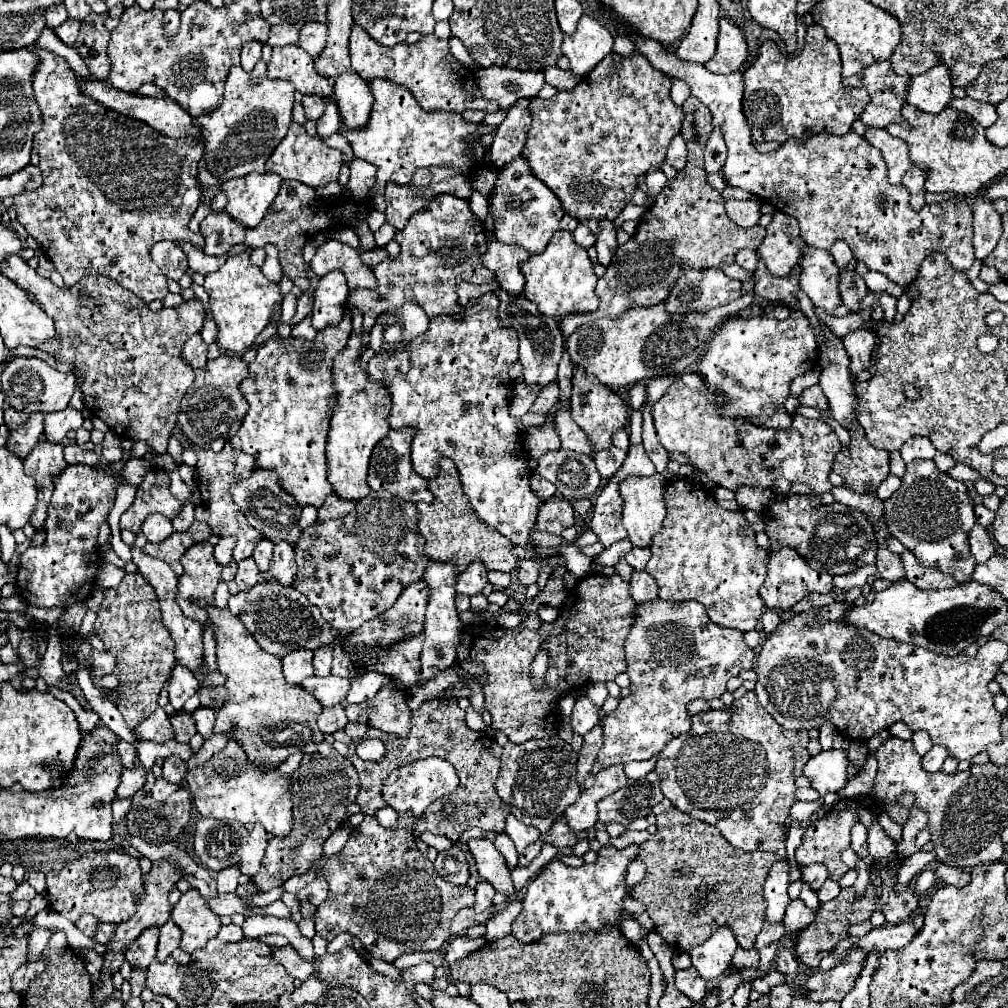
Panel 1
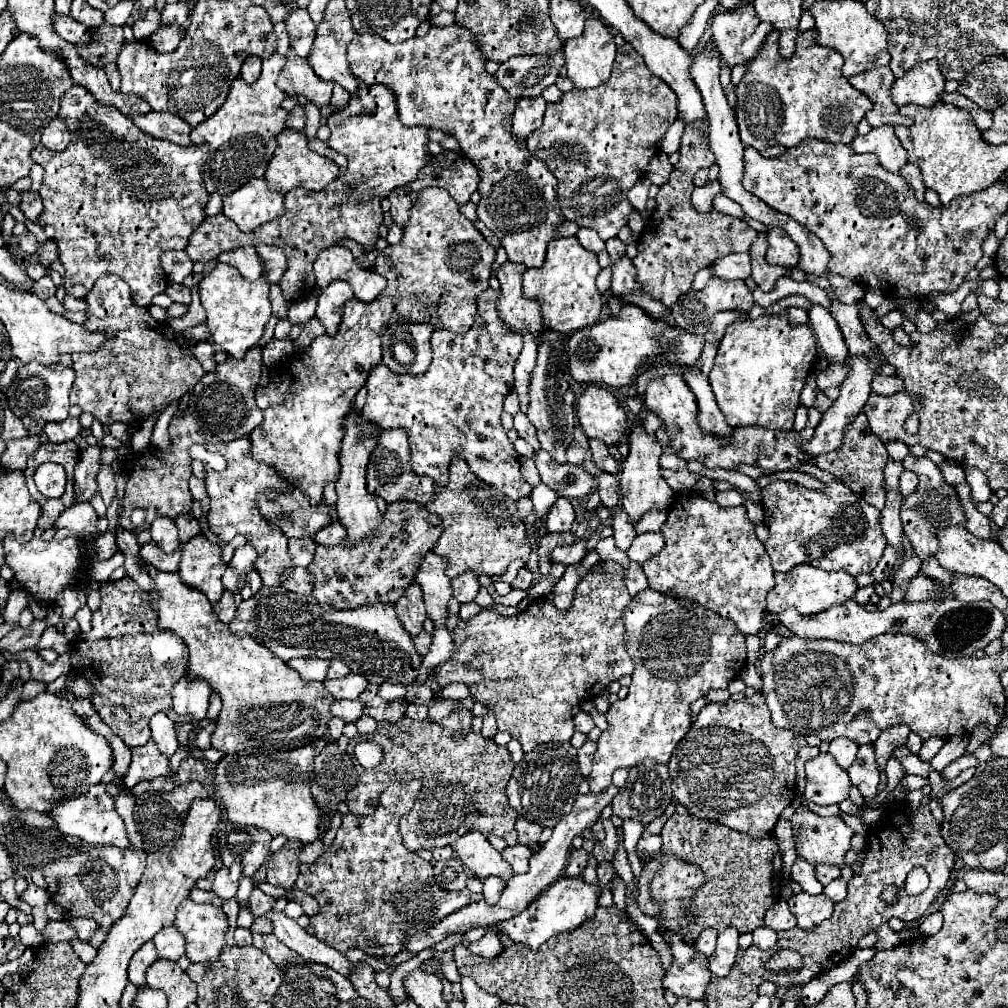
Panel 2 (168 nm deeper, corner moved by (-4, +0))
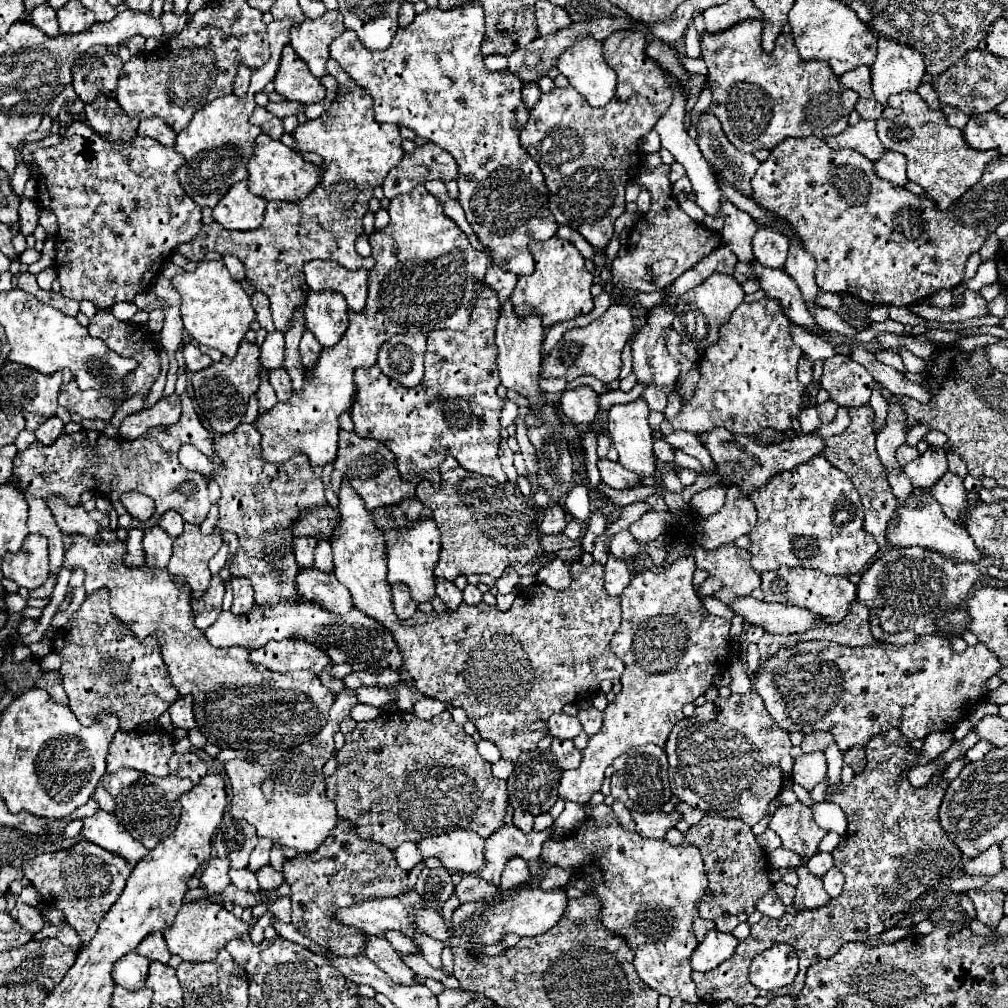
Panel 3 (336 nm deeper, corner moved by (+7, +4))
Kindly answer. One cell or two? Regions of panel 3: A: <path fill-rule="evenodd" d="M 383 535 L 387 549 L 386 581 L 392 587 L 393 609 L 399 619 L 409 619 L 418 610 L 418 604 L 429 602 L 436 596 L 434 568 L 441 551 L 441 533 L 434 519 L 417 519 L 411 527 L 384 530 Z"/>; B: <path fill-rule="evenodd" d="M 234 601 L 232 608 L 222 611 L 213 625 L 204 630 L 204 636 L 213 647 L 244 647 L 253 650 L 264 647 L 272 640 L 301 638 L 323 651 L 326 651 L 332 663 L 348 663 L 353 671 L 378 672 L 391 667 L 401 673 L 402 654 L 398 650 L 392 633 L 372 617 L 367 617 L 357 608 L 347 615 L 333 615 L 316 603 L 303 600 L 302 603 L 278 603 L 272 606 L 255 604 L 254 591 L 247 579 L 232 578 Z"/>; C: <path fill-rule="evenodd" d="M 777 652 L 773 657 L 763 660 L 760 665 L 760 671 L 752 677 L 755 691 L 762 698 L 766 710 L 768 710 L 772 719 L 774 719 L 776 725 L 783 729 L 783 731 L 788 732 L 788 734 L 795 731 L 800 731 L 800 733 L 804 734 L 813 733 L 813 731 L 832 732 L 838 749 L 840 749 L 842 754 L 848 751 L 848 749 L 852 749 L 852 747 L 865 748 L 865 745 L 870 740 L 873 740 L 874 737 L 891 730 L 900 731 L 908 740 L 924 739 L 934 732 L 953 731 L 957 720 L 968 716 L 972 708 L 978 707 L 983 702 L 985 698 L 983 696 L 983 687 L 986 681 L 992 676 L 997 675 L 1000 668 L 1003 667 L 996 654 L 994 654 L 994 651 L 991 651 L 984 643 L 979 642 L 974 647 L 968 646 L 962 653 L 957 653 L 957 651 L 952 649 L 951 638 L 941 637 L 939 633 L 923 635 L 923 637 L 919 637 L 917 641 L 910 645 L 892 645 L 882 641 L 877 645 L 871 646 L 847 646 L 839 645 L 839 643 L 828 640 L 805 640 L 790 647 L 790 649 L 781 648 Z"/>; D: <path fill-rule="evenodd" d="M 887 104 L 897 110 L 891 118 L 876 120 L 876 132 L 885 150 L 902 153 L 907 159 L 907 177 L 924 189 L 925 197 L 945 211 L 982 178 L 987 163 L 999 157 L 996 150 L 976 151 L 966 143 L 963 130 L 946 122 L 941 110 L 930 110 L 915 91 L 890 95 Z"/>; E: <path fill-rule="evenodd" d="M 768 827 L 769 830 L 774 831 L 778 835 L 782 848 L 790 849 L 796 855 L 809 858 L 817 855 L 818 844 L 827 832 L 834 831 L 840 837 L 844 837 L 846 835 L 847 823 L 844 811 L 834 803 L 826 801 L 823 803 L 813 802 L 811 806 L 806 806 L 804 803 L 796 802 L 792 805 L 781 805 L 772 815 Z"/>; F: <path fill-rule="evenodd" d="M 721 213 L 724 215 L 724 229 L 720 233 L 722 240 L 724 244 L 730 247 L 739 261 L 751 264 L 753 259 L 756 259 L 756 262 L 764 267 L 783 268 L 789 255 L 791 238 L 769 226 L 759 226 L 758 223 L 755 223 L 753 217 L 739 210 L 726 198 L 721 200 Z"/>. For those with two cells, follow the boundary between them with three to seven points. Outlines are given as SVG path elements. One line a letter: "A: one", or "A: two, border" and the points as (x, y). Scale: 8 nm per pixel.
A: two, border (391, 586), (394, 583), (402, 582), (408, 587), (409, 595), (419, 603)
B: two, border (255, 605), (244, 614), (235, 615), (229, 611)
C: one
D: one
E: two, border (809, 806), (813, 820), (827, 831)
F: two, border (759, 226), (750, 242), (753, 258)

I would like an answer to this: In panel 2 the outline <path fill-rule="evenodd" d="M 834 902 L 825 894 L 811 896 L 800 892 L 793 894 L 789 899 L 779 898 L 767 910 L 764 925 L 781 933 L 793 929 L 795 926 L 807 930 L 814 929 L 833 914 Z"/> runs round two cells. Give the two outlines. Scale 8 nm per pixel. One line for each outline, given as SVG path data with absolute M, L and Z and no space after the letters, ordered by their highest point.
M800 892L786 900L789 911L797 919L797 926L804 930L814 929L833 914L834 902L823 893L811 896Z
M779 898L779 900L767 910L764 917L764 925L773 929L777 934L797 926L797 919L794 917L793 912L789 911L787 900Z

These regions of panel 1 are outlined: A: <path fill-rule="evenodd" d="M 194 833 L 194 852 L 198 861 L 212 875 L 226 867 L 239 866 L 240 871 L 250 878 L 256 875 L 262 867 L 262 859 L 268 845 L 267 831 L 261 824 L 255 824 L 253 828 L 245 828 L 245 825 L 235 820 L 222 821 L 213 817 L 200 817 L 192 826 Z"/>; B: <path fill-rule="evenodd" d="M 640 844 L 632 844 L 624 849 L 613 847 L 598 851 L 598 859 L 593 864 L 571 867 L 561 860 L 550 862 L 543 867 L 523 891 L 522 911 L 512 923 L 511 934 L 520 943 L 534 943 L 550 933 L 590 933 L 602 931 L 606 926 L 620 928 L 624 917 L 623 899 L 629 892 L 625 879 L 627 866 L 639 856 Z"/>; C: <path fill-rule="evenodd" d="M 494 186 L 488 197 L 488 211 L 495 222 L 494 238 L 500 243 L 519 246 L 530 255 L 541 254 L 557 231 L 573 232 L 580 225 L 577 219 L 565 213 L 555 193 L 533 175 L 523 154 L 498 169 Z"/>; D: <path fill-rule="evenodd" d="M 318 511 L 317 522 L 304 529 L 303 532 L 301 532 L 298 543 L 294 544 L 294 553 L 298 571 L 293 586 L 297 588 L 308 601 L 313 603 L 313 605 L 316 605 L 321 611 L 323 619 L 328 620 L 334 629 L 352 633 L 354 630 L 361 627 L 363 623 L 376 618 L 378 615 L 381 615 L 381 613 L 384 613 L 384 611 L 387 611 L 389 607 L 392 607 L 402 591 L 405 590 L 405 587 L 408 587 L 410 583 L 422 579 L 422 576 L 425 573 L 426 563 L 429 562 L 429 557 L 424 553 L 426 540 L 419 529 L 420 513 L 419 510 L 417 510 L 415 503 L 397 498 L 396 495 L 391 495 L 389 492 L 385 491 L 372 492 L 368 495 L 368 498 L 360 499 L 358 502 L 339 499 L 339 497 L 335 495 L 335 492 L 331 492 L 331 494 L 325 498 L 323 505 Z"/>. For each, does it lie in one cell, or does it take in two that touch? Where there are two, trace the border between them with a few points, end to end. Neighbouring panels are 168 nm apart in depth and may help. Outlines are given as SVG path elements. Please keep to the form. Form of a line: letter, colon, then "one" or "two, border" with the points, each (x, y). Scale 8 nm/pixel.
A: one
B: one
C: one
D: two, border (356, 502), (346, 515), (317, 522)

